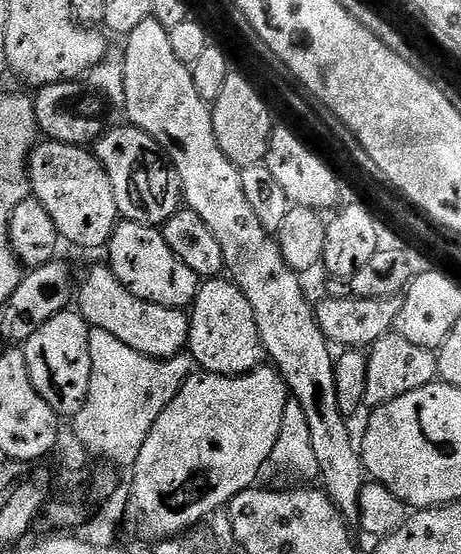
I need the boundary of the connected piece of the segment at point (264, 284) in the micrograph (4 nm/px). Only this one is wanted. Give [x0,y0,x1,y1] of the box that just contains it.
[123,16,367,520]

